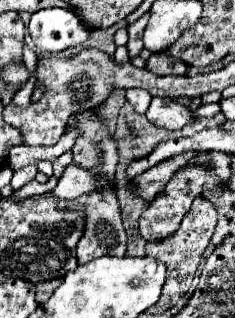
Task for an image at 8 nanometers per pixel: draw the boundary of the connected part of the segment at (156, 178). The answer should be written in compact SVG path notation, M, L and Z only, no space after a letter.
M184 152L176 158L168 158L160 164L156 164L154 168L142 172L140 176L136 176L132 180L132 184L136 184L136 196L152 202L156 198L156 194L166 186L166 182L174 176L174 172L180 170L182 166L186 166L190 160L204 164L208 160L208 152Z

